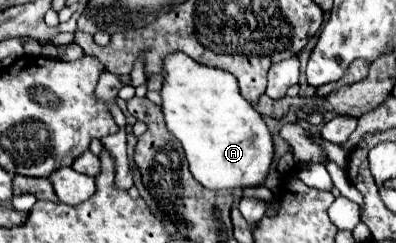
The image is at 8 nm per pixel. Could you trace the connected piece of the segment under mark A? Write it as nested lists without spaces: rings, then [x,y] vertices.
[[[171,52],[163,58],[161,78],[165,122],[183,146],[193,178],[209,190],[263,184],[273,158],[273,142],[261,114],[241,96],[237,78],[231,72],[195,62],[185,52]]]

